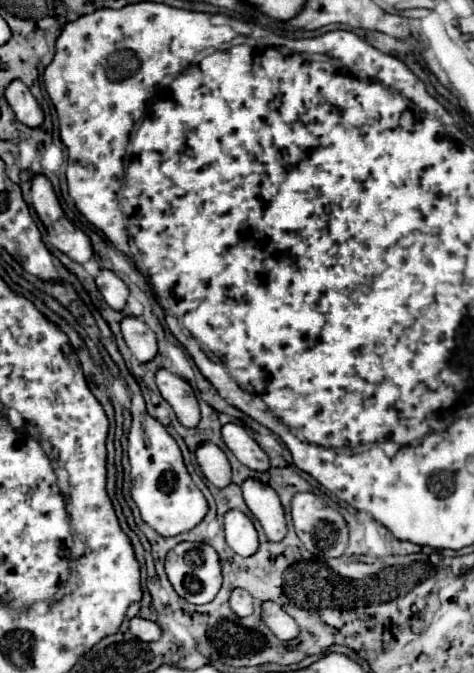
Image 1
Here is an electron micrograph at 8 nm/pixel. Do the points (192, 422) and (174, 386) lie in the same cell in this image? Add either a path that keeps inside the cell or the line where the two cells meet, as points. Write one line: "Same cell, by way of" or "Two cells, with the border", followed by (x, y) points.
Same cell, by way of (180, 406)

